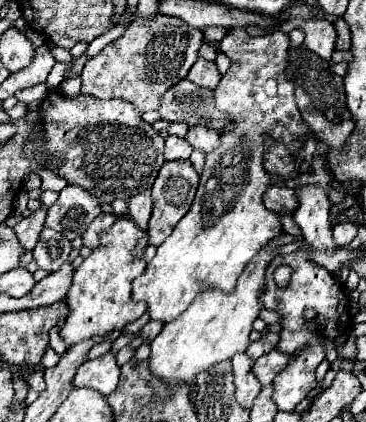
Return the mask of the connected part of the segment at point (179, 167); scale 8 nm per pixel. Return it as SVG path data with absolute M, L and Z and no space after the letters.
M169 161L159 169L159 175L153 183L153 213L149 219L149 227L147 227L147 235L149 235L149 245L159 247L167 235L171 233L171 229L179 223L179 219L187 213L187 209L191 207L191 201L195 197L199 185L199 175L193 169L191 161Z

